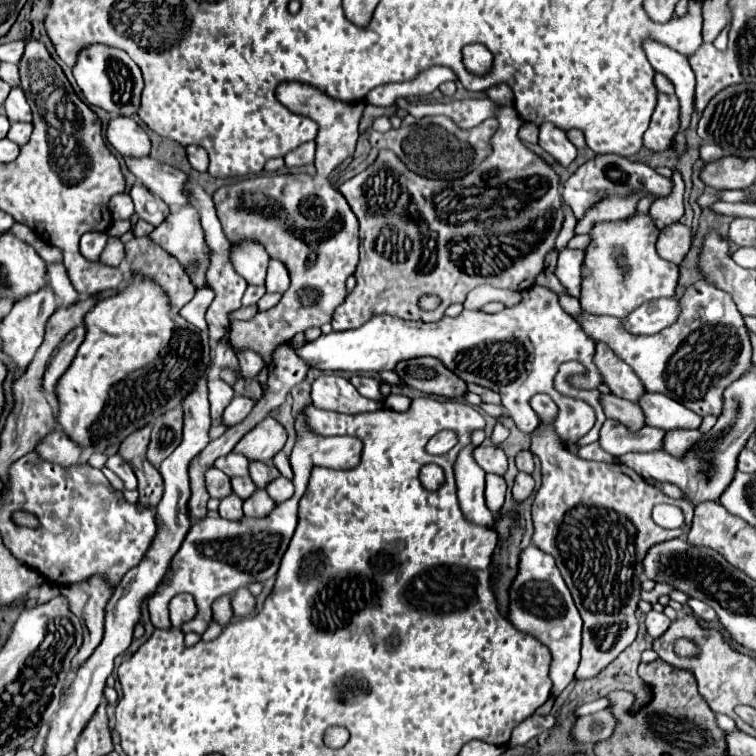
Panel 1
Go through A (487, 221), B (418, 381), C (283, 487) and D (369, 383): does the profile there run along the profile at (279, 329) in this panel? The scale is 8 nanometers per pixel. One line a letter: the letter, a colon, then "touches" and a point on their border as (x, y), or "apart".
A: touches (358, 226)
B: apart
C: apart
D: apart

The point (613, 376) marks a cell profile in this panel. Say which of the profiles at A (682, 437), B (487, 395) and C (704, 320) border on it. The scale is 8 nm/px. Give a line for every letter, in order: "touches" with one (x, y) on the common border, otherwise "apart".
A: apart
B: apart
C: touches (624, 362)

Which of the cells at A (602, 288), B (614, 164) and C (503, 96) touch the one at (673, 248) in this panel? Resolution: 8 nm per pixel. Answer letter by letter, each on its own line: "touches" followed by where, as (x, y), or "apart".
A: touches (660, 255)
B: apart
C: apart

